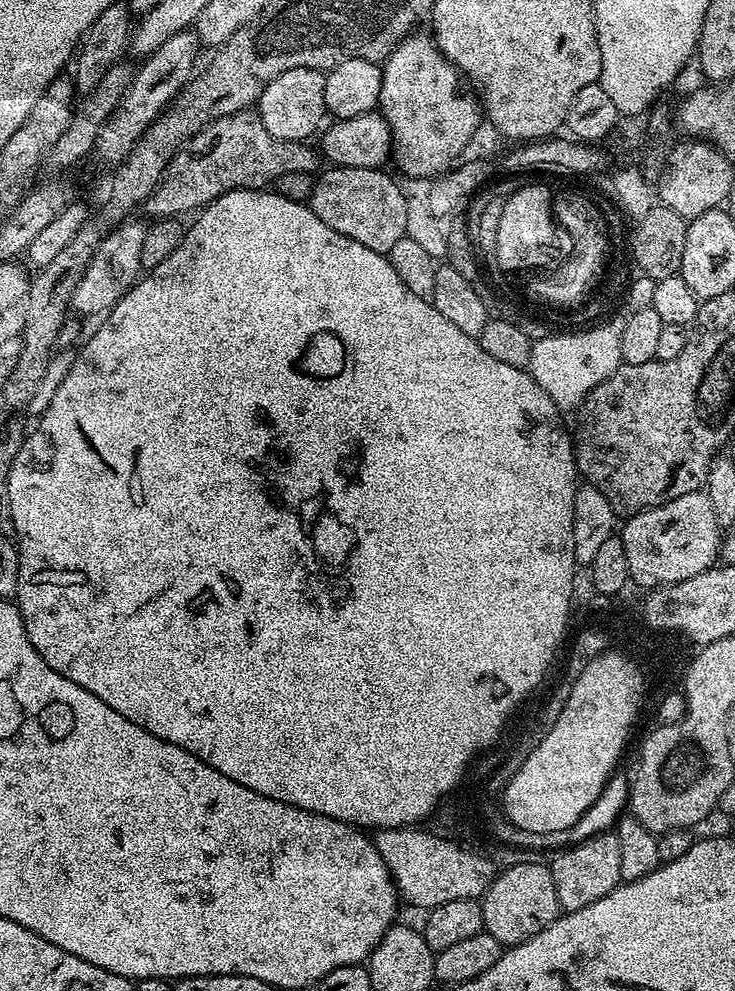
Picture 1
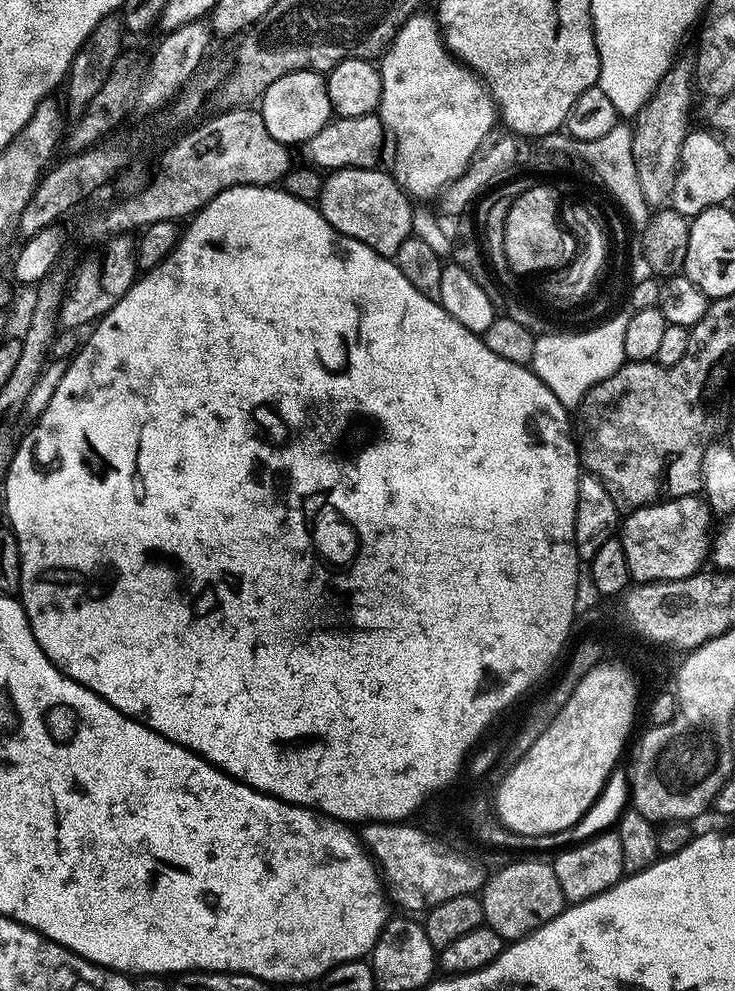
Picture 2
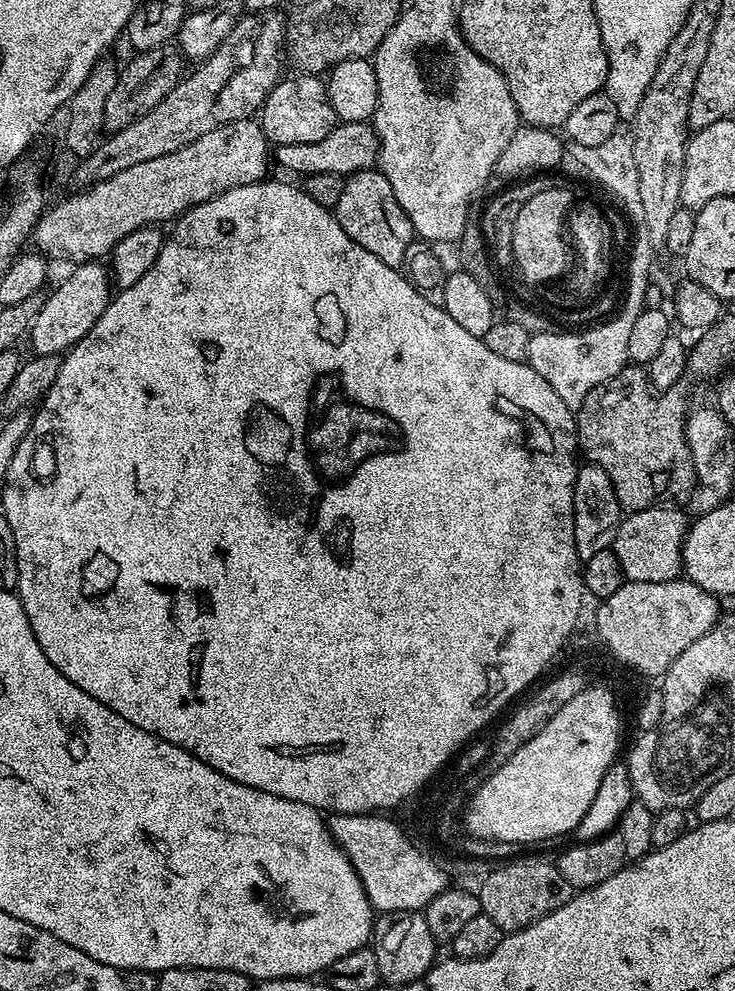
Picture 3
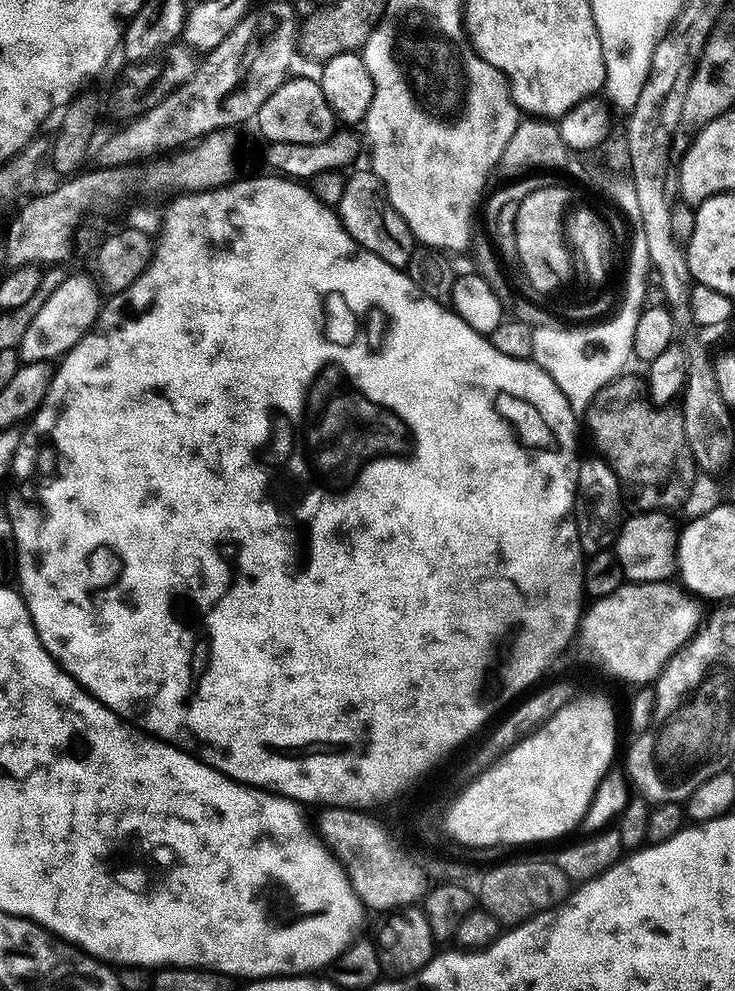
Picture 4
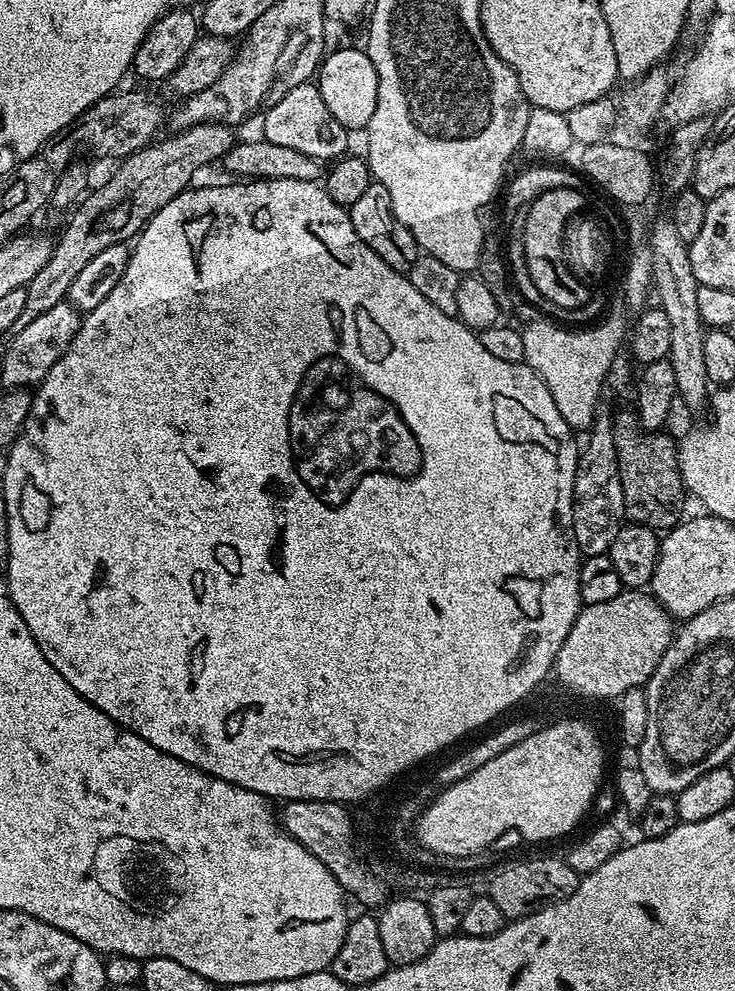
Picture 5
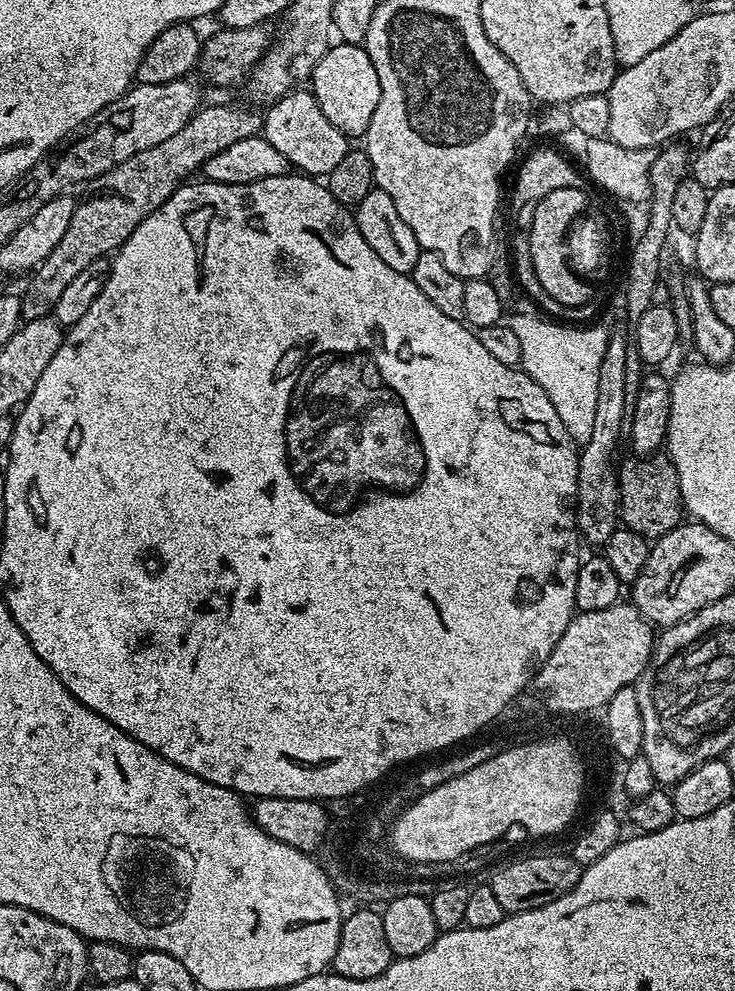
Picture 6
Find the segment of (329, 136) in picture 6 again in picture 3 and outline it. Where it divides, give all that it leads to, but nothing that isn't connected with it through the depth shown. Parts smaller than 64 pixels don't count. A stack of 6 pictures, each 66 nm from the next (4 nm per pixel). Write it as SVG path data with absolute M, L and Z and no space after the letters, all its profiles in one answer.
M296 76L293 80L281 79L268 93L258 112L258 123L265 138L273 145L294 142L319 142L330 134L338 121L330 106L328 90L323 79L316 76Z

